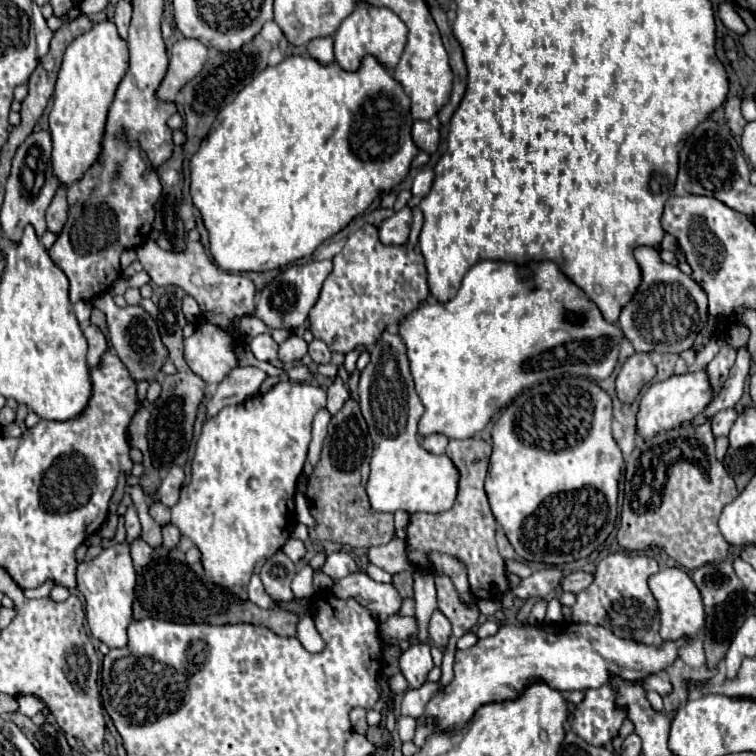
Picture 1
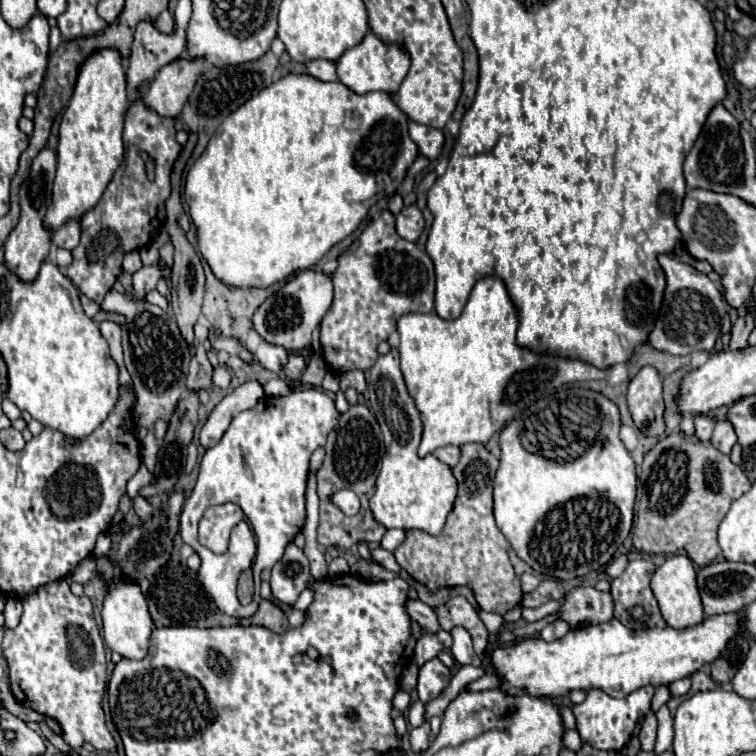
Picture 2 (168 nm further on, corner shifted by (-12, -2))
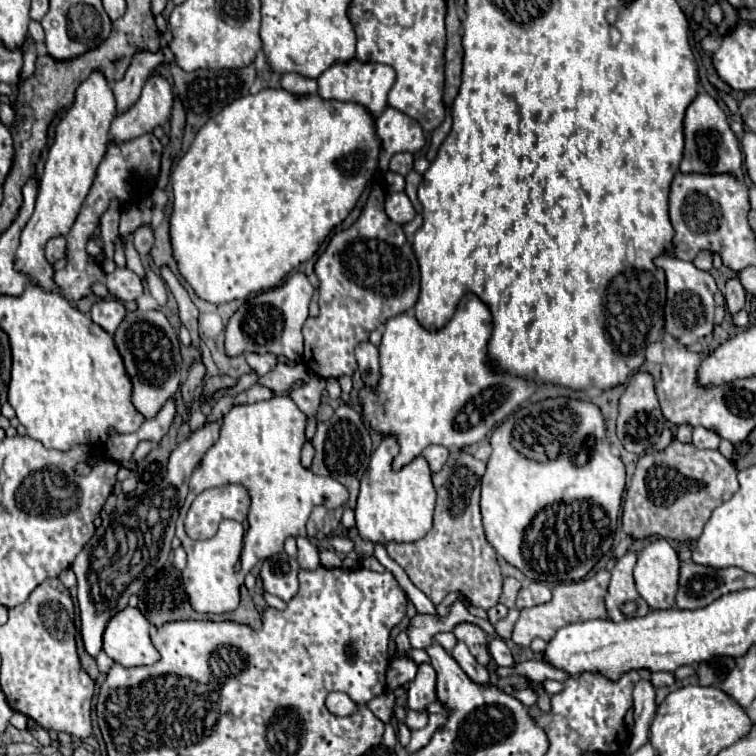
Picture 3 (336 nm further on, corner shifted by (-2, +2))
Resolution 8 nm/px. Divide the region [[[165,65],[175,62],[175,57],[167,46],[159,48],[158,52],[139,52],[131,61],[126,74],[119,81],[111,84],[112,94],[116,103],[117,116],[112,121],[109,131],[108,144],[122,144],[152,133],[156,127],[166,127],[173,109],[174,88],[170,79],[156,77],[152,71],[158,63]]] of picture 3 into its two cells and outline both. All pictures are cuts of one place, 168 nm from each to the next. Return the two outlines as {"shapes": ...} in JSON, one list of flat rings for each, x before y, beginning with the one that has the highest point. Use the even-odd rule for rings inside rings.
{"shapes":[[[167,46,159,48,158,52,139,52,135,55,123,78,111,84,117,115,135,105,141,95,142,86,155,73,152,69,164,61,165,65,175,62,172,50]],[[149,77,142,86,141,95,126,112,112,121,108,144,122,144,152,133,156,127,166,127,173,109,174,88,170,79]]]}

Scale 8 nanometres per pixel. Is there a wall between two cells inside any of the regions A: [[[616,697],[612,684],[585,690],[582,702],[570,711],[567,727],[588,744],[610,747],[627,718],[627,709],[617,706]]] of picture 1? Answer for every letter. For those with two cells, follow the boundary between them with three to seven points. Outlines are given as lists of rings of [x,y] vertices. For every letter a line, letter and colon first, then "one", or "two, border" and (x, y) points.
A: one

